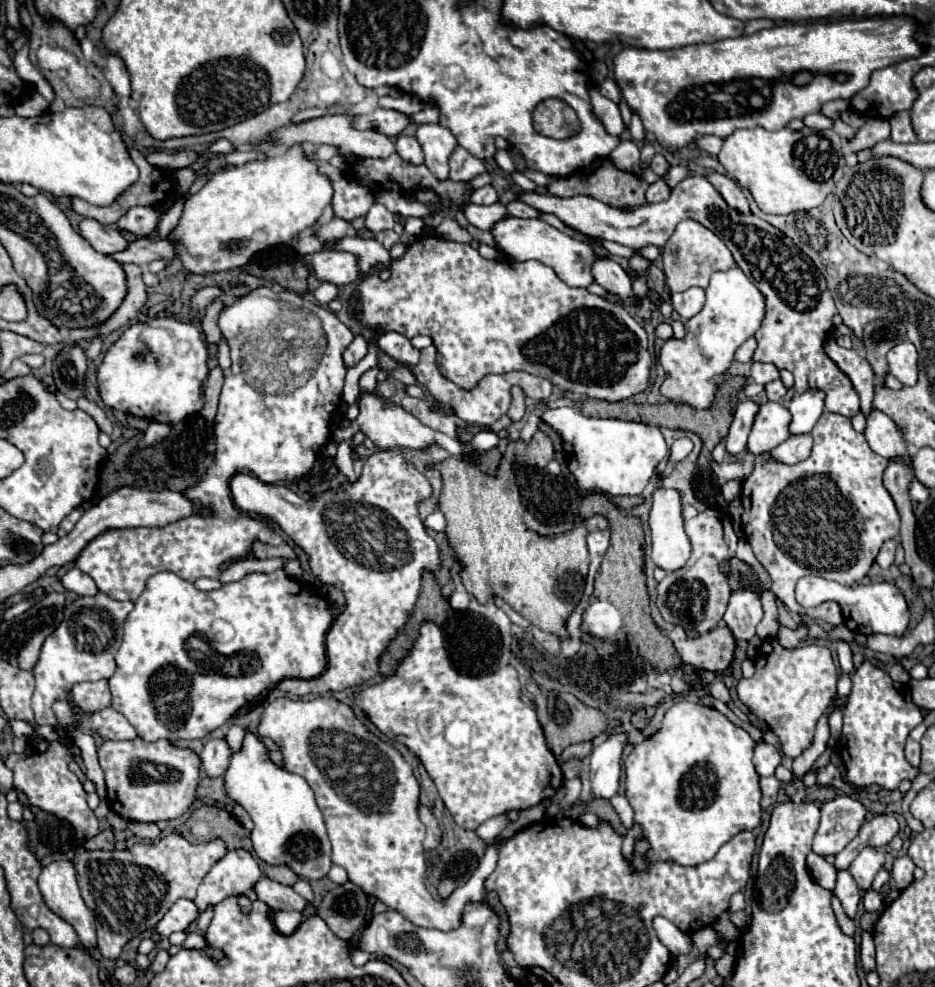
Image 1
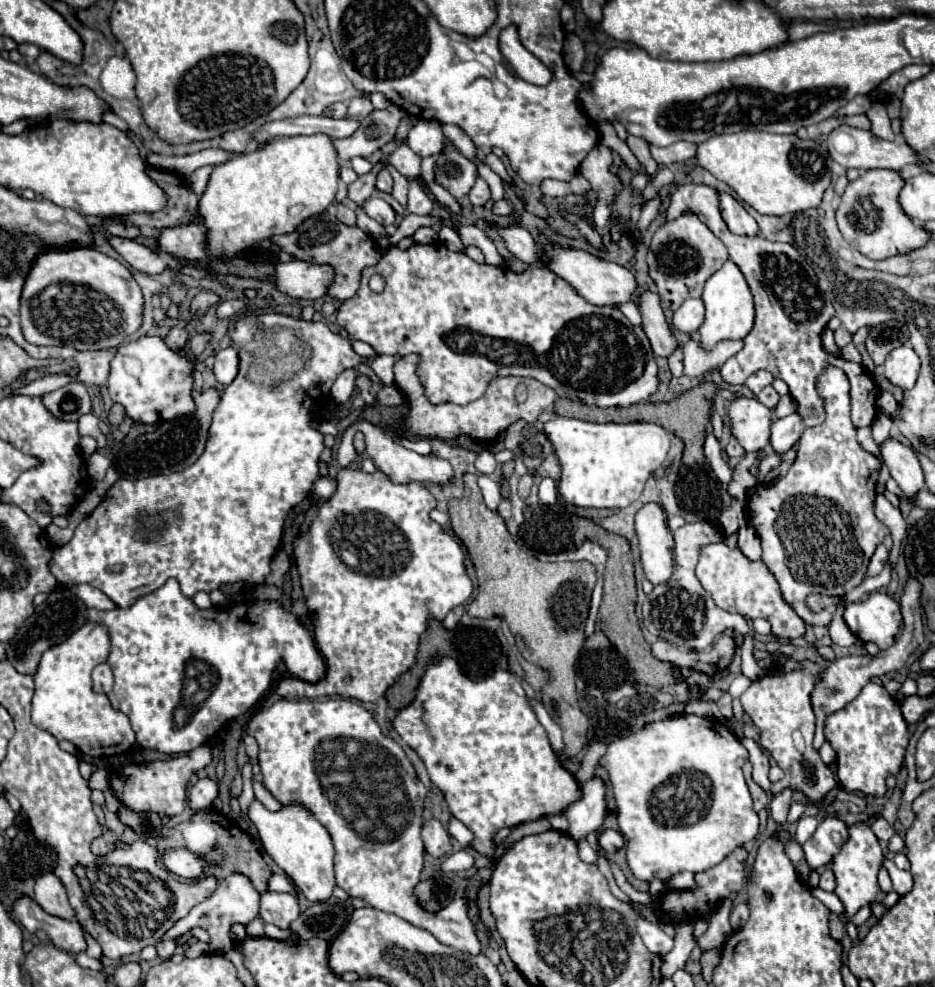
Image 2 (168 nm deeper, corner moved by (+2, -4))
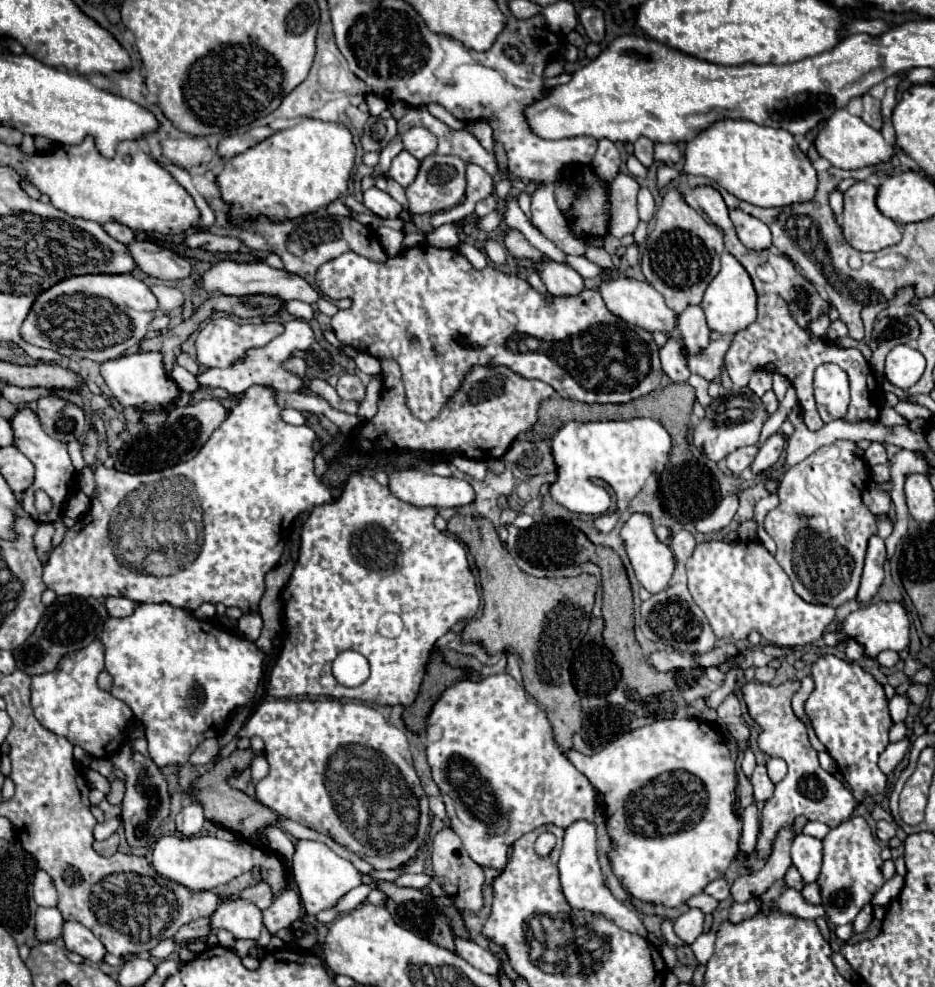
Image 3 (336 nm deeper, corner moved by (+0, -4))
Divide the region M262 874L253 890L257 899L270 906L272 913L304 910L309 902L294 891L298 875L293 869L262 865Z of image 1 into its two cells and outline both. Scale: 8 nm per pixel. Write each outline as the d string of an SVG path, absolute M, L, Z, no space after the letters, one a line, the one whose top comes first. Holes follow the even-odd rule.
M262 865L262 874L276 880L277 883L289 886L294 886L298 881L298 875L295 871L286 867L268 867L268 865Z
M266 875L254 884L253 890L258 895L257 899L270 906L272 913L292 910L302 912L309 903L294 891L293 886L277 883Z

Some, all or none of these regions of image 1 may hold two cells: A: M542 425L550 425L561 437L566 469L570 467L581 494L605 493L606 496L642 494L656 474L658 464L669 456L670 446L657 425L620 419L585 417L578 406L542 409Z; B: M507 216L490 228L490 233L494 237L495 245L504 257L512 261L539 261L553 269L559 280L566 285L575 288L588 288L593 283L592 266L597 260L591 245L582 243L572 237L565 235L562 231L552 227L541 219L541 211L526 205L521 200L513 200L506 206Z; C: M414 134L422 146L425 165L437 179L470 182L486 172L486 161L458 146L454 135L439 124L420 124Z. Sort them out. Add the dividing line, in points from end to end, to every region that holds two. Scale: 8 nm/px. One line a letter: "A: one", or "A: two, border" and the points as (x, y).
A: one
B: two, border (507, 214), (524, 217), (540, 219)
C: two, border (457, 145), (449, 157), (449, 177)

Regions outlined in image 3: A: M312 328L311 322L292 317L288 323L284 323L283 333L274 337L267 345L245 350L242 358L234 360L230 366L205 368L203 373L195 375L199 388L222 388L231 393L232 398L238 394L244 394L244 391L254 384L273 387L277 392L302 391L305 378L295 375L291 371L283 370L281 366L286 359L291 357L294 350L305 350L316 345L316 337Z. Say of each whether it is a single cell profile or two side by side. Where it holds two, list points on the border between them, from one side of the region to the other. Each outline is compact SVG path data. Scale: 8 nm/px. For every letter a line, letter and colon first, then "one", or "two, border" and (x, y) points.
A: one

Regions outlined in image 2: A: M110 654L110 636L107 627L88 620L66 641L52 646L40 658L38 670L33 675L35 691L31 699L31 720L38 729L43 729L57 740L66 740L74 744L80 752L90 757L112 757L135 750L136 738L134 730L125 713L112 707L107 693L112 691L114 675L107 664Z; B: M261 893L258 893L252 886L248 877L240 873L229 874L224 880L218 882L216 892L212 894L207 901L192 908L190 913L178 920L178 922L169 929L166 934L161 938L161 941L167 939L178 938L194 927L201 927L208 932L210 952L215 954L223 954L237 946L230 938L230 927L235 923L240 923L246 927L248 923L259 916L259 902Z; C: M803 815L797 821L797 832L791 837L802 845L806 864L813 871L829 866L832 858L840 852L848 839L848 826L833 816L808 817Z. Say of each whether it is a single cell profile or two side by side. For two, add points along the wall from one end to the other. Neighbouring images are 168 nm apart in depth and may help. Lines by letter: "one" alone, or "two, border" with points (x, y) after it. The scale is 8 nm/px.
A: two, border (106, 662), (99, 663), (90, 674), (92, 689), (95, 692), (106, 694)
B: one
C: two, border (820, 819), (811, 836), (801, 844)

